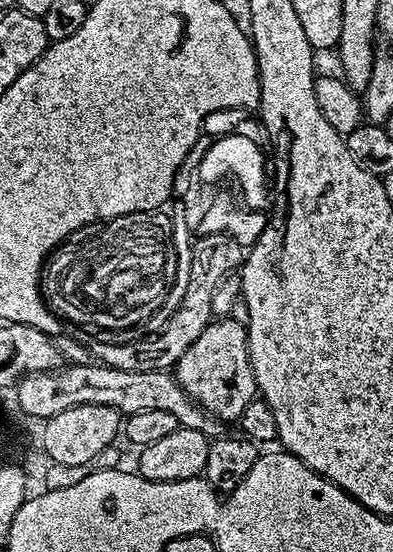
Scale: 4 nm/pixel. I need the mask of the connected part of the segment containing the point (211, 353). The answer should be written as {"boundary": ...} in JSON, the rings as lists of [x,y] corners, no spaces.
{"boundary":[[[231,319],[211,320],[200,339],[180,355],[172,372],[186,394],[223,423],[237,422],[244,407],[256,400],[258,384],[246,350],[246,326]]]}

